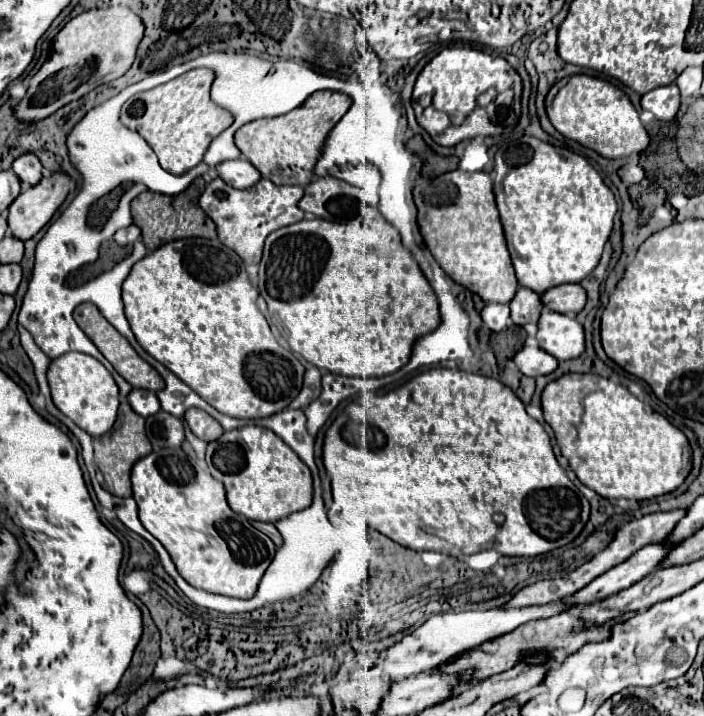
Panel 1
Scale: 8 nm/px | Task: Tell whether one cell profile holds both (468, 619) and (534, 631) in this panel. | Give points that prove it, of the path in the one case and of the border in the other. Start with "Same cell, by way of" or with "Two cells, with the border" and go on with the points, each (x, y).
Two cells, with the border (483, 642), (501, 637), (503, 634), (508, 634), (511, 630), (517, 629), (517, 626), (525, 625), (527, 622), (549, 618)

